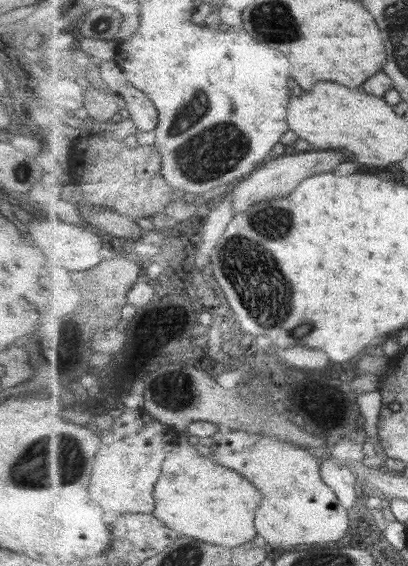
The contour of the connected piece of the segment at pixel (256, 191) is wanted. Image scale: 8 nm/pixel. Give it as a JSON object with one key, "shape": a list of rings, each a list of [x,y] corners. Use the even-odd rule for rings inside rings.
{"shape":[[[307,150],[307,152],[277,158],[277,160],[269,162],[267,166],[260,166],[251,173],[251,176],[241,186],[237,185],[230,193],[235,212],[243,212],[253,204],[271,200],[271,198],[287,198],[305,178],[309,178],[313,174],[321,174],[321,172],[331,172],[339,164],[348,161],[348,156],[343,153],[332,150],[327,150],[327,152],[309,152]]]}

